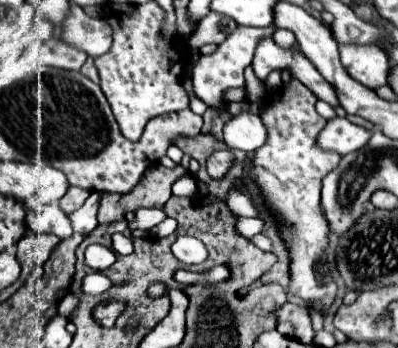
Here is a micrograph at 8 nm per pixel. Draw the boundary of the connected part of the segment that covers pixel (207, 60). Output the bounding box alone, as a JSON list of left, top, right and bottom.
[191,27,275,115]

